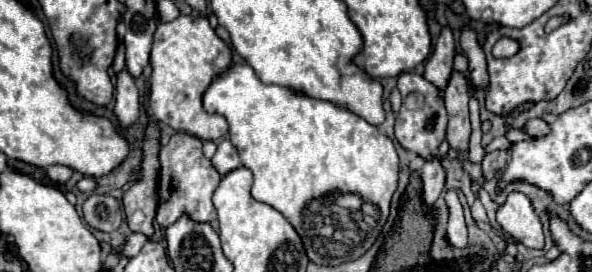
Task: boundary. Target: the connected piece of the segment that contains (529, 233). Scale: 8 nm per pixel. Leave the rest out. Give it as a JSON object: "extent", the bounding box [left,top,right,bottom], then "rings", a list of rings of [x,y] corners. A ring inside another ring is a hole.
{"extent":[497,193,545,249],"rings":[[[511,193],[507,203],[499,207],[497,221],[507,235],[529,249],[543,249],[545,235],[539,217],[523,193]]]}

